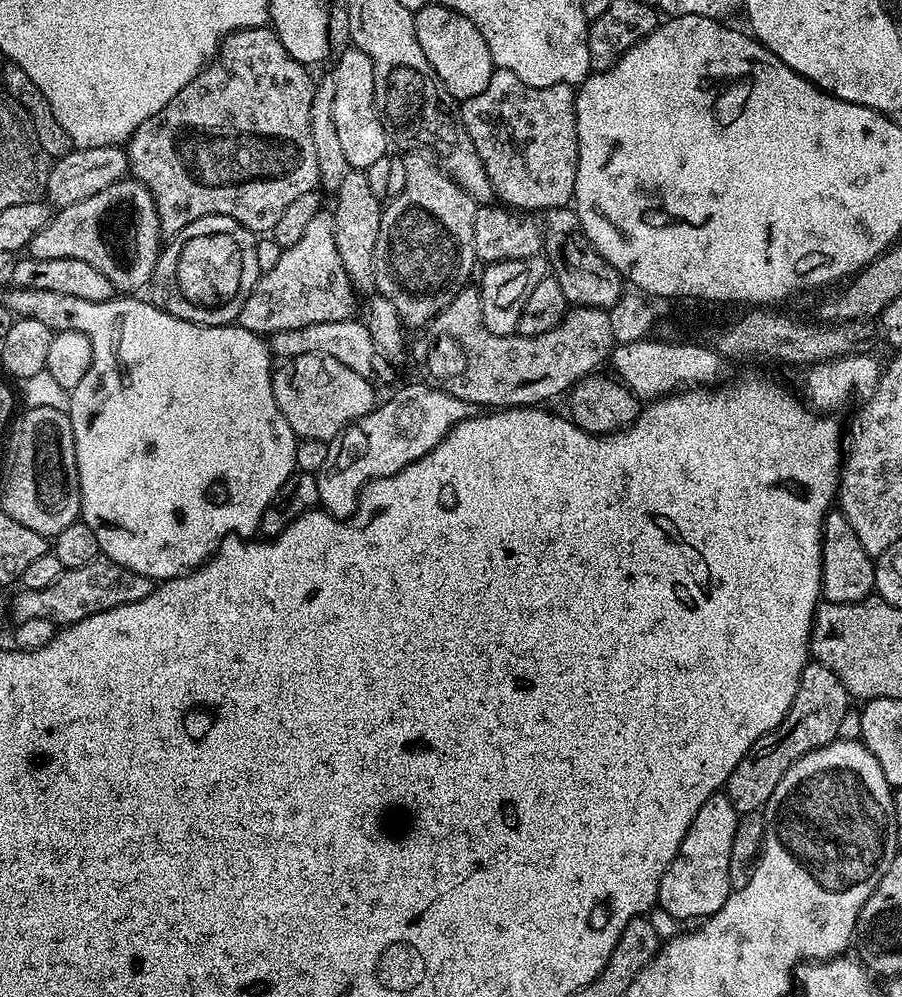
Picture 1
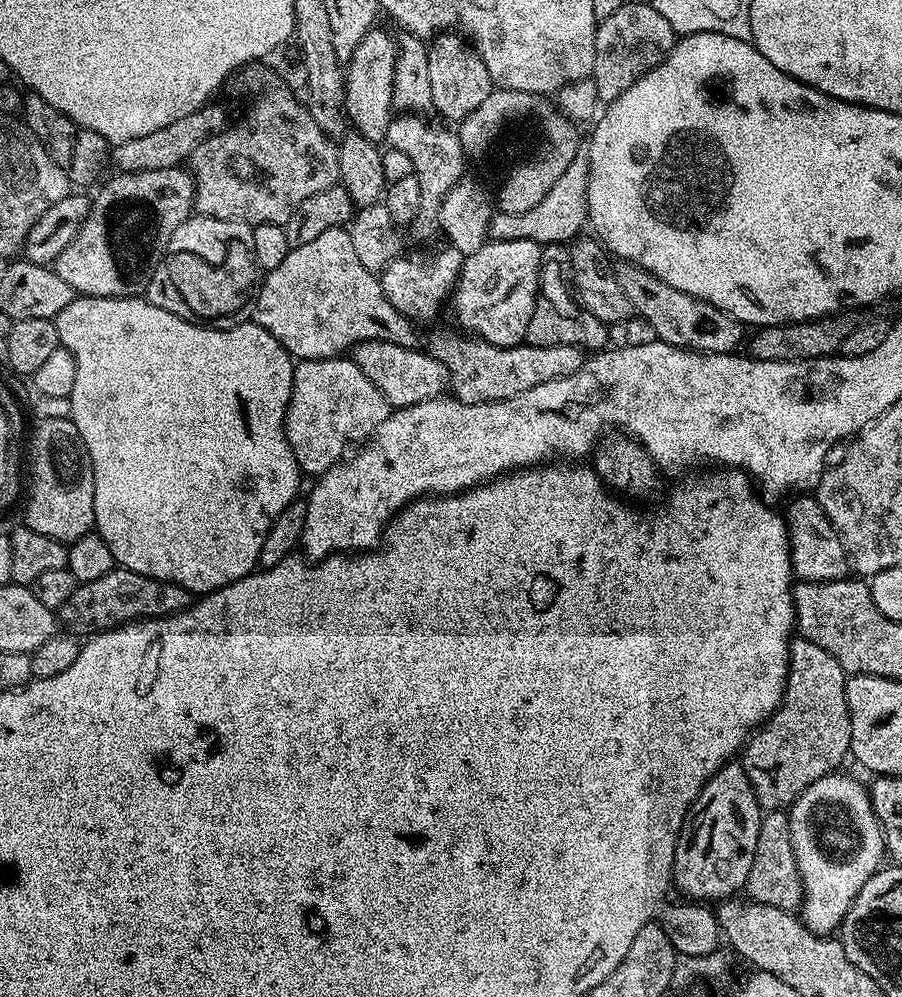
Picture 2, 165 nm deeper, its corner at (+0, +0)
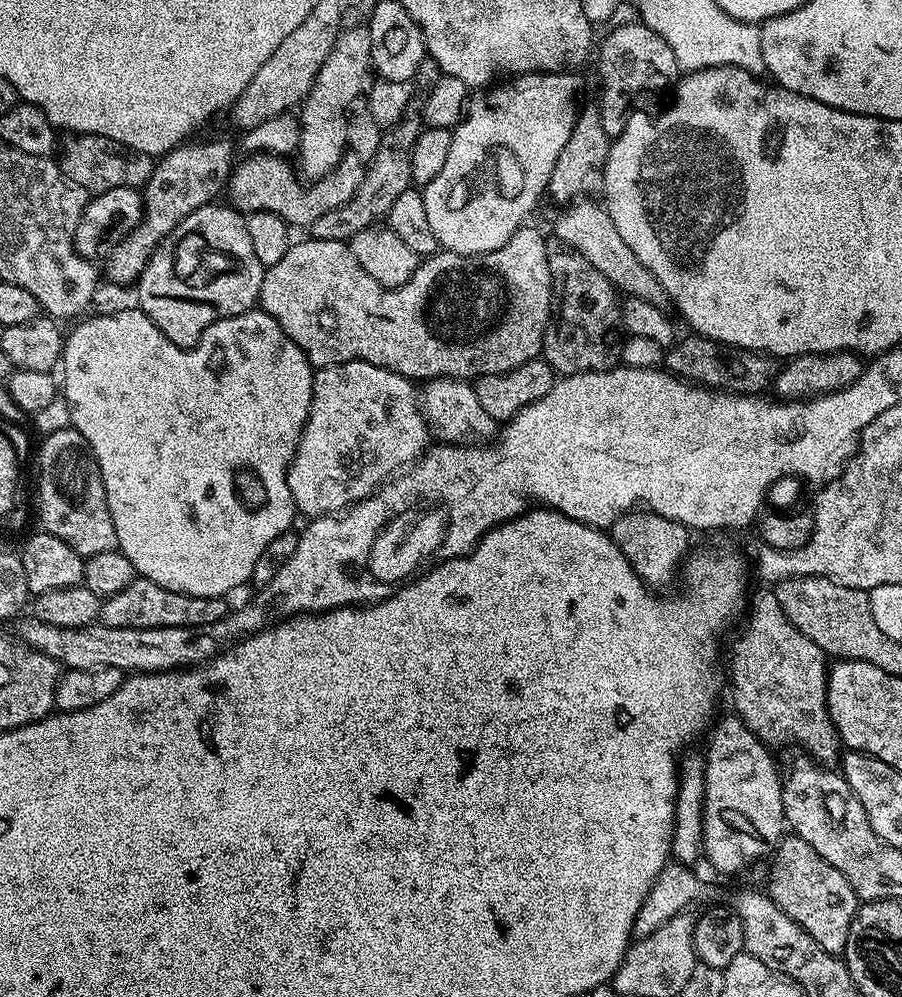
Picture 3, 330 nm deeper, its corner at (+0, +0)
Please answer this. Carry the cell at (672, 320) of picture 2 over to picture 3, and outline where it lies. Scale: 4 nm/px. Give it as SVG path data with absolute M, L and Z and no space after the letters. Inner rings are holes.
M581 198L569 203L561 211L565 212L556 220L555 239L569 244L575 252L582 254L582 258L586 258L586 262L590 262L590 266L594 266L594 270L598 270L598 274L608 279L625 297L664 308L669 299L658 278L654 278L654 274L650 274L650 270L638 262L634 250L630 250L630 246L626 246L625 240L619 236L614 218L610 218L607 207L600 202L595 204L596 202L592 198Z

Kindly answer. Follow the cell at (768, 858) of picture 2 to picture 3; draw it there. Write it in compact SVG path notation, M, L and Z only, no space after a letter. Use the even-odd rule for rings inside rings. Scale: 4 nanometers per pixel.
M795 834L785 835L781 839L770 863L772 863L772 873L768 876L766 895L779 906L782 914L798 922L798 926L802 926L802 930L806 930L806 934L810 934L810 938L814 938L814 942L818 942L822 950L833 954L843 953L858 907L858 897L856 891L850 886L850 882L846 882L846 878L842 878L842 873L834 870L834 866L830 866L830 862L826 862L822 854L814 850L814 846L802 842L802 838L798 838Z

